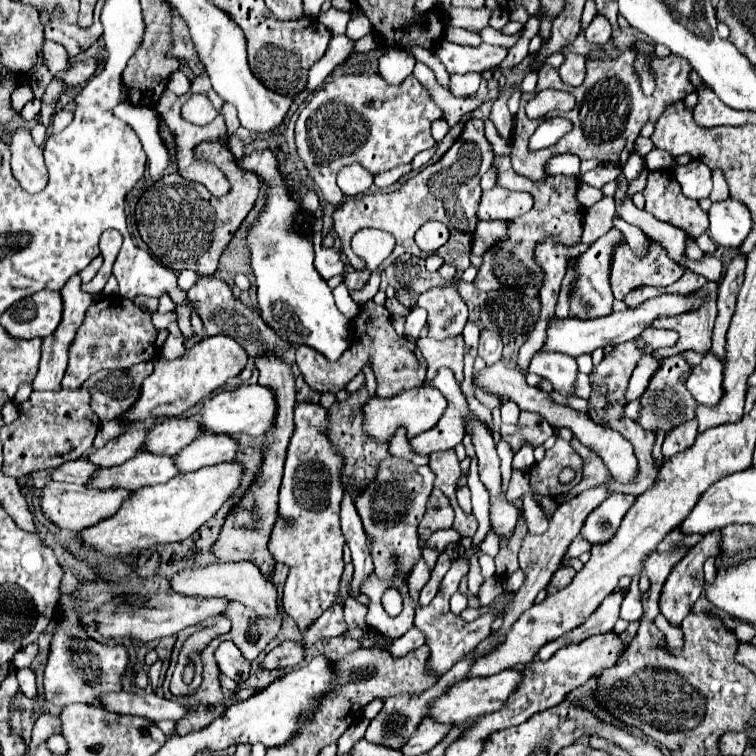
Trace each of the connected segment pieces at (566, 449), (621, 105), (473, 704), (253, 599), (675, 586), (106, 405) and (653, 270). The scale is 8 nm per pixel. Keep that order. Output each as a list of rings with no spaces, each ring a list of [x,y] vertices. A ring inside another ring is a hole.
[[[558,438],[556,444],[546,452],[544,460],[538,462],[534,466],[534,470],[530,470],[530,484],[532,484],[532,488],[536,492],[548,494],[548,496],[558,494],[558,490],[562,488],[562,482],[558,480],[558,476],[560,476],[560,472],[564,468],[572,468],[576,472],[576,478],[570,484],[566,484],[566,486],[578,484],[580,476],[582,476],[582,472],[580,472],[582,470],[582,460],[572,450],[572,446],[568,442]]]
[[[624,50],[616,58],[590,58],[586,80],[578,88],[564,84],[558,70],[550,64],[544,64],[544,68],[540,68],[540,72],[538,72],[538,84],[542,84],[542,86],[540,88],[536,86],[532,94],[522,94],[522,102],[520,102],[520,110],[516,114],[516,124],[514,124],[514,134],[512,134],[512,152],[510,152],[512,168],[518,174],[522,174],[534,182],[542,182],[548,178],[548,174],[544,172],[546,162],[556,154],[572,152],[572,154],[580,156],[580,160],[592,160],[594,158],[600,162],[610,162],[622,170],[626,160],[634,152],[634,140],[638,138],[640,128],[648,122],[656,122],[666,112],[668,106],[684,100],[684,96],[694,90],[694,86],[688,82],[688,74],[690,74],[688,60],[684,60],[676,54],[670,54],[666,58],[654,58],[652,60],[652,70],[656,76],[656,92],[654,92],[654,96],[644,98],[642,88],[636,82],[636,70],[632,68],[632,60],[634,60],[632,50]],[[542,88],[558,88],[558,90],[566,90],[566,92],[574,94],[574,98],[576,98],[574,110],[566,113],[554,110],[540,119],[531,120],[528,118],[524,108],[526,108],[528,100],[532,100],[538,90],[542,90]],[[552,115],[572,120],[574,130],[550,148],[530,150],[528,138],[532,136],[532,132],[544,119]]]
[[[504,670],[486,678],[470,678],[470,680],[462,680],[460,684],[456,684],[456,688],[448,690],[446,696],[442,696],[442,700],[436,700],[436,704],[432,704],[432,708],[428,710],[428,718],[432,720],[442,720],[442,722],[452,722],[452,724],[460,724],[466,722],[468,718],[476,720],[480,716],[492,714],[496,710],[500,710],[506,700],[516,692],[516,688],[524,682],[524,670]]]
[[[232,562],[232,564],[212,564],[212,566],[198,566],[198,568],[188,568],[180,574],[176,574],[172,578],[172,590],[178,592],[178,594],[184,594],[184,596],[228,596],[230,600],[236,600],[236,602],[242,602],[248,610],[256,612],[258,616],[262,618],[276,618],[282,614],[282,608],[278,606],[278,588],[272,580],[268,580],[260,568],[254,564],[254,562]]]
[[[712,530],[712,536],[704,536],[704,540],[700,540],[670,572],[664,588],[662,588],[662,596],[660,596],[660,612],[668,618],[670,624],[680,626],[682,620],[688,616],[692,604],[698,600],[698,596],[704,590],[704,562],[710,556],[720,554],[720,530]]]
[[[140,362],[128,370],[100,370],[92,374],[82,388],[90,392],[90,406],[98,418],[110,422],[136,402],[140,384],[148,374],[152,374],[152,362]]]
[[[628,242],[616,244],[610,264],[610,286],[616,300],[622,300],[636,286],[670,286],[684,274],[684,266],[668,258],[664,248],[654,246],[654,262],[636,256]]]

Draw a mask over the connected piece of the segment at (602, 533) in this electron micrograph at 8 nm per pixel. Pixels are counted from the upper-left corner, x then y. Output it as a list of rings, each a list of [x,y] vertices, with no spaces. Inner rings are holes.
[[[612,492],[600,506],[596,506],[588,514],[588,518],[580,530],[580,536],[584,540],[588,540],[592,546],[612,540],[612,536],[618,532],[620,522],[626,516],[628,508],[634,504],[634,500],[636,500],[636,496],[632,496],[632,494]]]

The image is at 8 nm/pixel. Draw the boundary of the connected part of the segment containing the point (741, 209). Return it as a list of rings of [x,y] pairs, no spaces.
[[[732,198],[712,204],[708,216],[710,216],[708,234],[722,248],[742,246],[742,242],[746,240],[754,226],[750,210],[742,202],[736,202]]]

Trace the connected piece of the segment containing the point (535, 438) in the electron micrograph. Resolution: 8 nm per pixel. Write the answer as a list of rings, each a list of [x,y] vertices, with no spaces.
[[[520,414],[518,426],[522,428],[518,434],[514,436],[502,436],[506,442],[510,442],[512,450],[516,452],[524,442],[530,442],[534,446],[544,444],[550,436],[554,436],[554,428],[548,422],[538,422],[540,416],[538,414]]]

